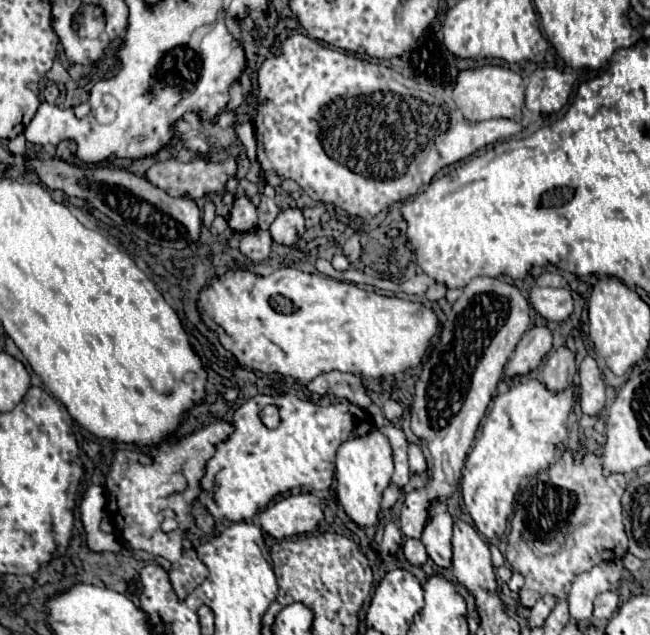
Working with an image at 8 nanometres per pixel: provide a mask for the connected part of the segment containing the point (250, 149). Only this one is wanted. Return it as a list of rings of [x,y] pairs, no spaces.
[[[243,123],[237,127],[237,135],[241,139],[241,143],[247,149],[247,157],[249,161],[255,163],[255,133],[253,133],[253,125],[251,123]]]

